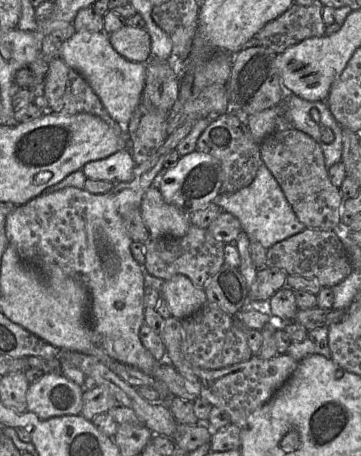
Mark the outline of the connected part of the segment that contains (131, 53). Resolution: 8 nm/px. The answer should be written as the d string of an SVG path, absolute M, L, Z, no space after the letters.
M123 25L109 34L112 47L125 59L146 63L150 59L151 41L144 28Z

